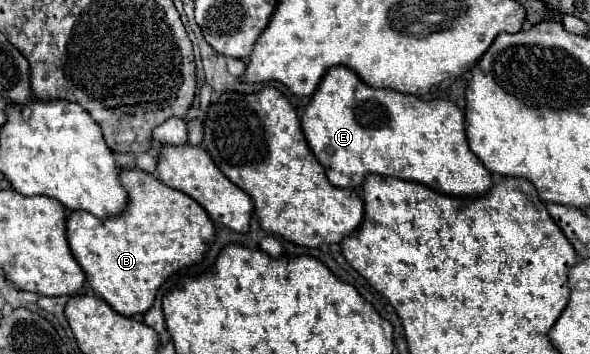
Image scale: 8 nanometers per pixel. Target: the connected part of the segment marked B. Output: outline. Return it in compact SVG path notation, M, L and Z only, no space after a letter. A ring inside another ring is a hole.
M120 169L120 183L128 191L126 209L120 215L98 219L86 211L70 211L66 215L66 237L72 255L80 263L86 273L86 281L114 311L126 317L134 317L138 313L146 313L160 285L170 277L174 271L198 263L208 245L214 241L214 223L210 221L208 213L188 195L160 183L156 177L138 171L138 169Z

